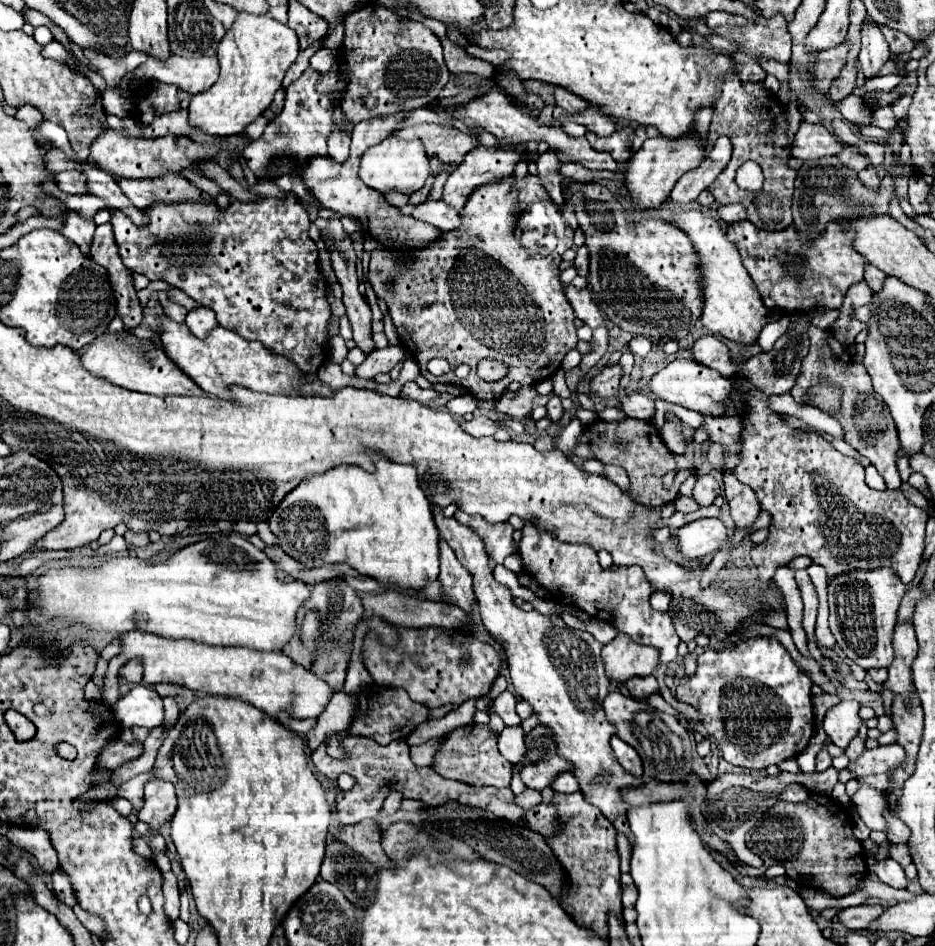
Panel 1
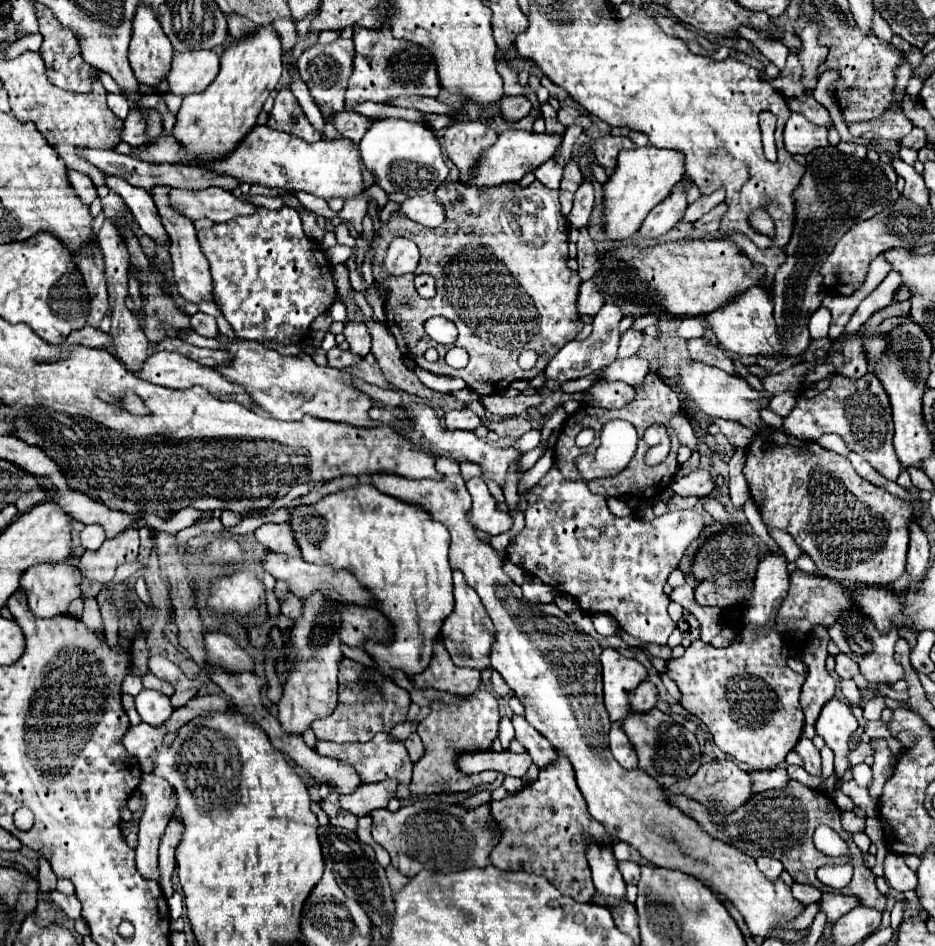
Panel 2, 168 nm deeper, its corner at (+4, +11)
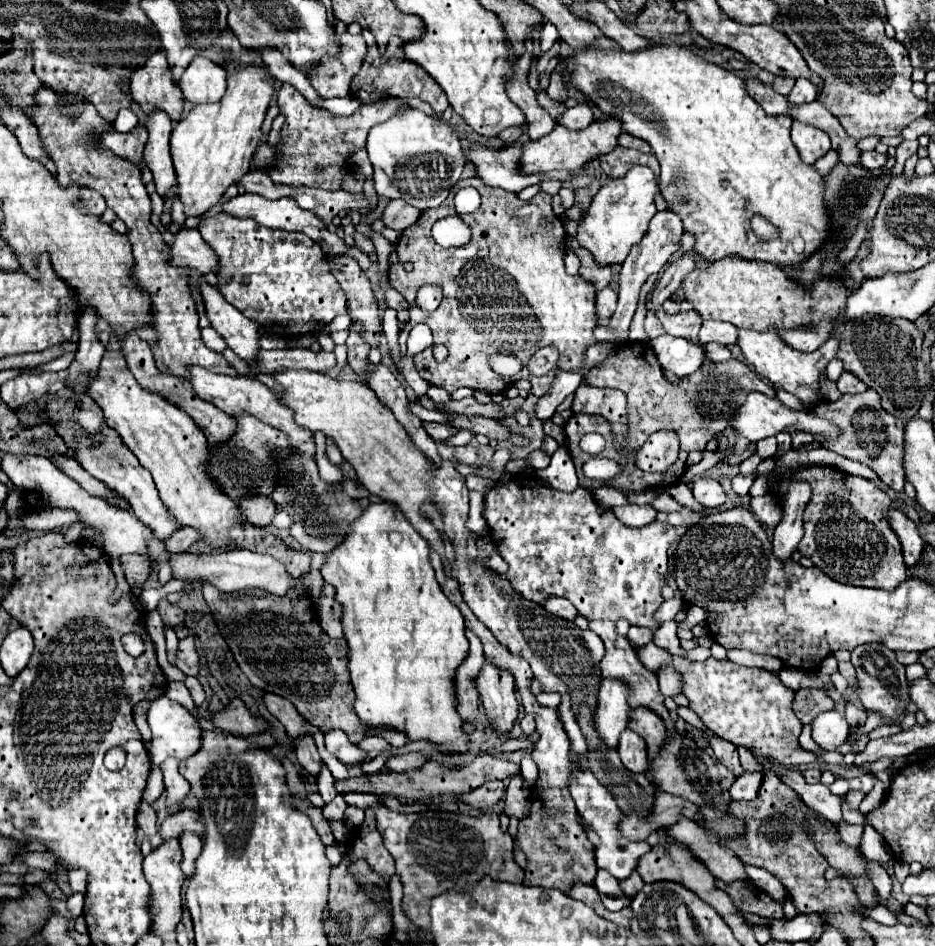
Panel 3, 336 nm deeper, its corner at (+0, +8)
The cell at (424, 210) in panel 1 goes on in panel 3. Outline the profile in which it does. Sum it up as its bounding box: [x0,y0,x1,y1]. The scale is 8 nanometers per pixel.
[382,200,420,232]

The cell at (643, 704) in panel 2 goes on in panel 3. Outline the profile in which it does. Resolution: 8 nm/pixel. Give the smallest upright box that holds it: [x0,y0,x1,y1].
[630,706,666,758]

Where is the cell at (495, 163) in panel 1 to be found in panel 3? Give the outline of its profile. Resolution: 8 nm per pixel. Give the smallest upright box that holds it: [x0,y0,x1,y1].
[520,118,622,174]

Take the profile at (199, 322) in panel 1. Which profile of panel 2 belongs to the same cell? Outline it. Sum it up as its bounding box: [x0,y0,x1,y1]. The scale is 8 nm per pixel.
[190,313,218,337]

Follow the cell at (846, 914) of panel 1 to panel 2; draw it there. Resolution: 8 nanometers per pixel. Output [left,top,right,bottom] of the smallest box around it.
[820,893,858,923]

